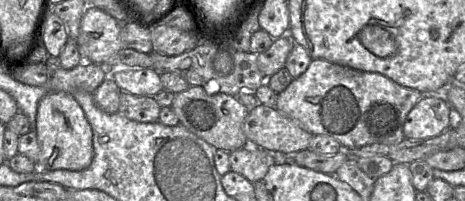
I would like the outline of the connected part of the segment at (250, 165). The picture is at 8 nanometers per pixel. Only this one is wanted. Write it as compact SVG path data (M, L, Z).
M246 145L243 148L230 152L229 158L231 171L241 174L251 183L263 180L269 168L277 161L290 160L289 157L285 157L282 154L277 154L260 147L253 147L252 145Z

